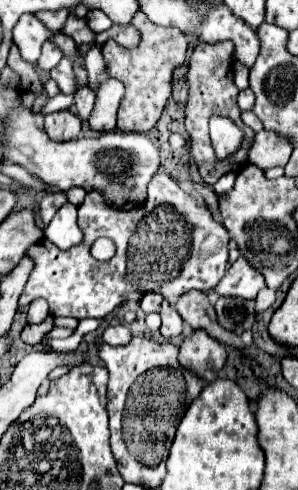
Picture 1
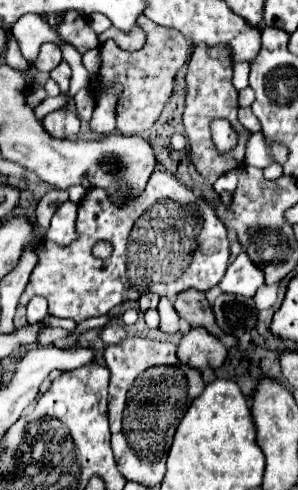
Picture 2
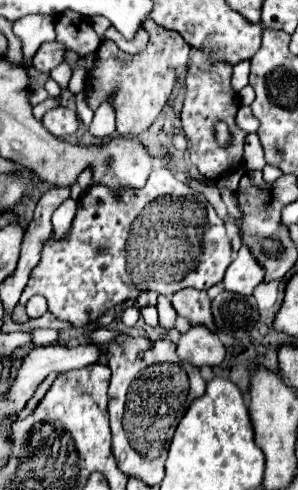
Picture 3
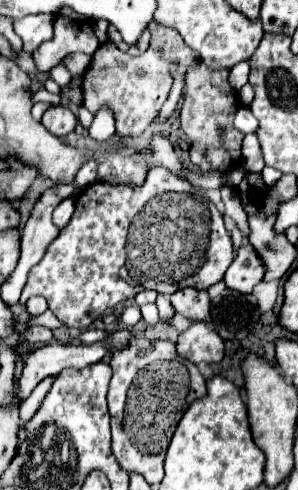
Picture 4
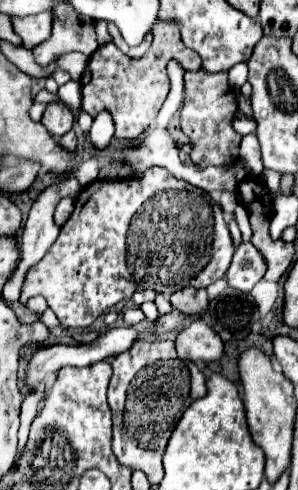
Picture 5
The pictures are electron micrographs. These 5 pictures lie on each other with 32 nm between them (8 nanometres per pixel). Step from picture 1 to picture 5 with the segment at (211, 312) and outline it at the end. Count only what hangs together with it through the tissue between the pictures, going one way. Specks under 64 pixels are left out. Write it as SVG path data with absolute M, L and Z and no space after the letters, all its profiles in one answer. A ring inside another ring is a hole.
M182 288L170 296L170 302L176 310L186 316L202 316L208 312L208 294L198 288Z

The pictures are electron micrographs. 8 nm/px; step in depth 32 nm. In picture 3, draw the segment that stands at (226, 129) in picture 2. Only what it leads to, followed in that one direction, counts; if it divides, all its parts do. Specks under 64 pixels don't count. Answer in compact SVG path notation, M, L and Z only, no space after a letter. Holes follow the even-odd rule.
M216 122L214 124L214 134L216 134L216 142L220 148L228 148L230 146L230 128L226 122Z

